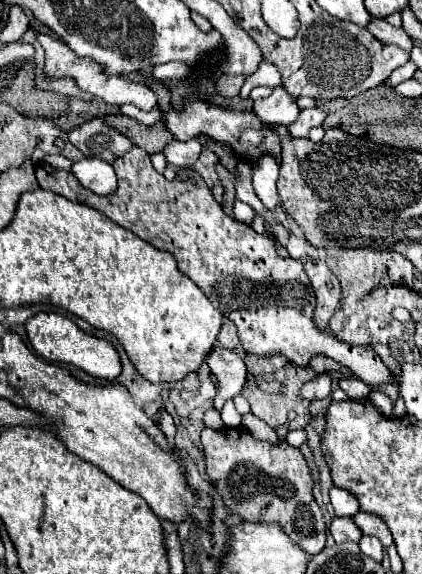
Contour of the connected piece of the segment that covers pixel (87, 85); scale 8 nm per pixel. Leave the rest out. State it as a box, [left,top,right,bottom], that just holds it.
[38,34,156,112]

